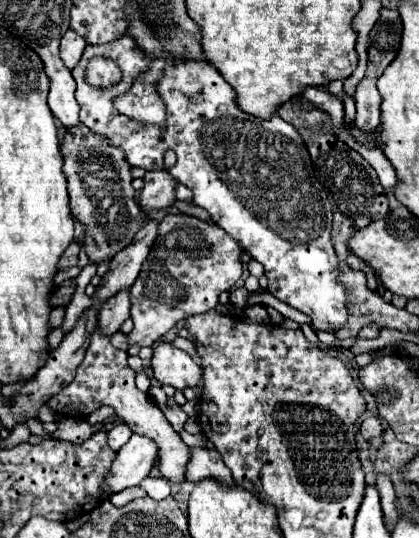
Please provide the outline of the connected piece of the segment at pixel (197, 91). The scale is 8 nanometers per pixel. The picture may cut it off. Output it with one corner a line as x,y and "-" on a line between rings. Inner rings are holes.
123,36
109,44
87,46
83,52
83,58
71,70
77,82
75,98
81,106
81,122
91,132
105,138
109,144
121,148
125,152
125,160
131,166
139,166
145,170
167,170
177,182
185,184
193,192
193,204
205,208
211,214
211,218
241,244
245,252
249,252
257,262
265,266
267,270
265,276
269,278
267,290
281,302
307,314
311,318
311,326
315,332
327,330
327,324
345,324
349,318
349,312
347,312
349,292
345,284
339,280
341,264
331,242
333,210
331,210
331,202
327,198
325,188
317,182
315,172
309,166
311,164
309,152
299,132
277,114
273,114
269,120
263,120
263,118
255,118
243,112
237,106
235,90
205,60
179,62
177,66
167,68
165,76
159,80
157,90
167,106
165,128
159,130
157,126
133,124
133,120
129,120
127,116
121,116
113,108
113,98
119,96
121,92
127,92
127,88
131,88
131,80
135,80
135,76
139,76
147,68
149,68
149,58
141,54
141,50
135,46
135,40
129,36
-
95,56
107,56
115,64
119,64
123,72
121,84
117,82
111,88
89,86
89,82
85,80
85,70
87,70
89,60
-
169,148
177,154
177,164
171,168
165,168
163,154

